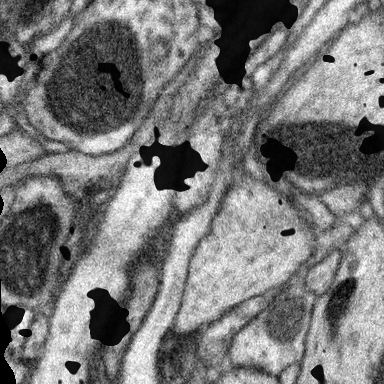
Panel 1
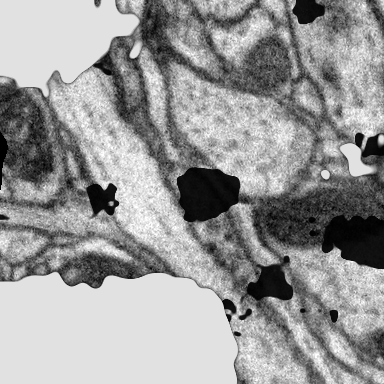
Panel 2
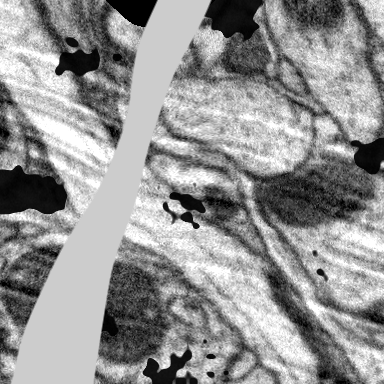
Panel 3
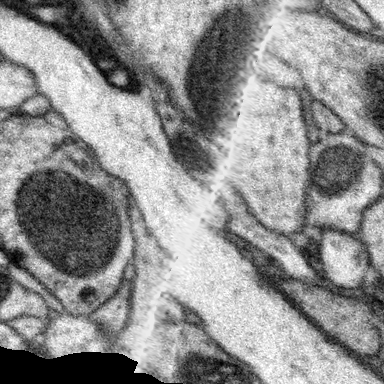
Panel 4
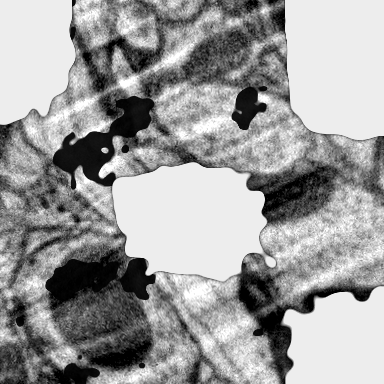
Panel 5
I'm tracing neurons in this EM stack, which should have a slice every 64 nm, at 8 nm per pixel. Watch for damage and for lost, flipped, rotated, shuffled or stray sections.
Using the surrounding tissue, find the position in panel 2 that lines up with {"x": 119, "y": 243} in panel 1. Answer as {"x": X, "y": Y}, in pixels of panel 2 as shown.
{"x": 106, "y": 138}

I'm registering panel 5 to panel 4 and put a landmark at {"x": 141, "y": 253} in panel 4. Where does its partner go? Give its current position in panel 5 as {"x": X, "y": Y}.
{"x": 82, "y": 223}

